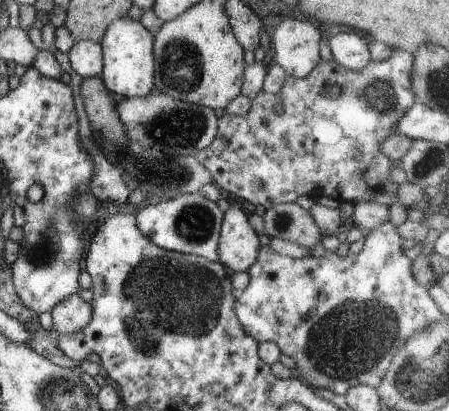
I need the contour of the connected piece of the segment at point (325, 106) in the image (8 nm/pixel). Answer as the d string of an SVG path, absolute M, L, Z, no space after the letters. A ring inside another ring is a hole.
M397 48L393 50L393 53L385 61L370 62L365 69L356 72L345 69L345 67L339 65L335 60L323 61L323 59L319 58L317 67L315 67L313 71L310 71L309 75L303 78L287 76L279 93L268 94L261 90L259 95L252 99L252 105L246 115L231 116L225 112L223 117L218 119L215 139L213 139L205 149L197 151L194 155L195 159L209 169L210 175L213 176L214 184L225 196L235 195L235 197L239 197L239 199L243 199L243 201L249 201L249 203L255 205L255 207L261 205L261 207L265 207L266 210L277 204L295 203L297 197L301 197L301 195L308 195L314 198L327 195L327 197L333 197L333 199L337 199L339 202L349 201L349 203L352 204L356 202L369 202L369 199L371 199L373 195L377 195L377 192L380 191L381 185L383 185L387 179L390 179L389 171L391 171L391 167L396 165L385 153L381 153L381 143L383 143L387 137L393 135L395 129L398 127L399 119L405 115L407 109L411 109L413 104L415 104L415 93L413 93L413 89L411 89L413 61L415 61L415 57L413 57L409 51ZM277 105L281 105L281 113L277 113Z

